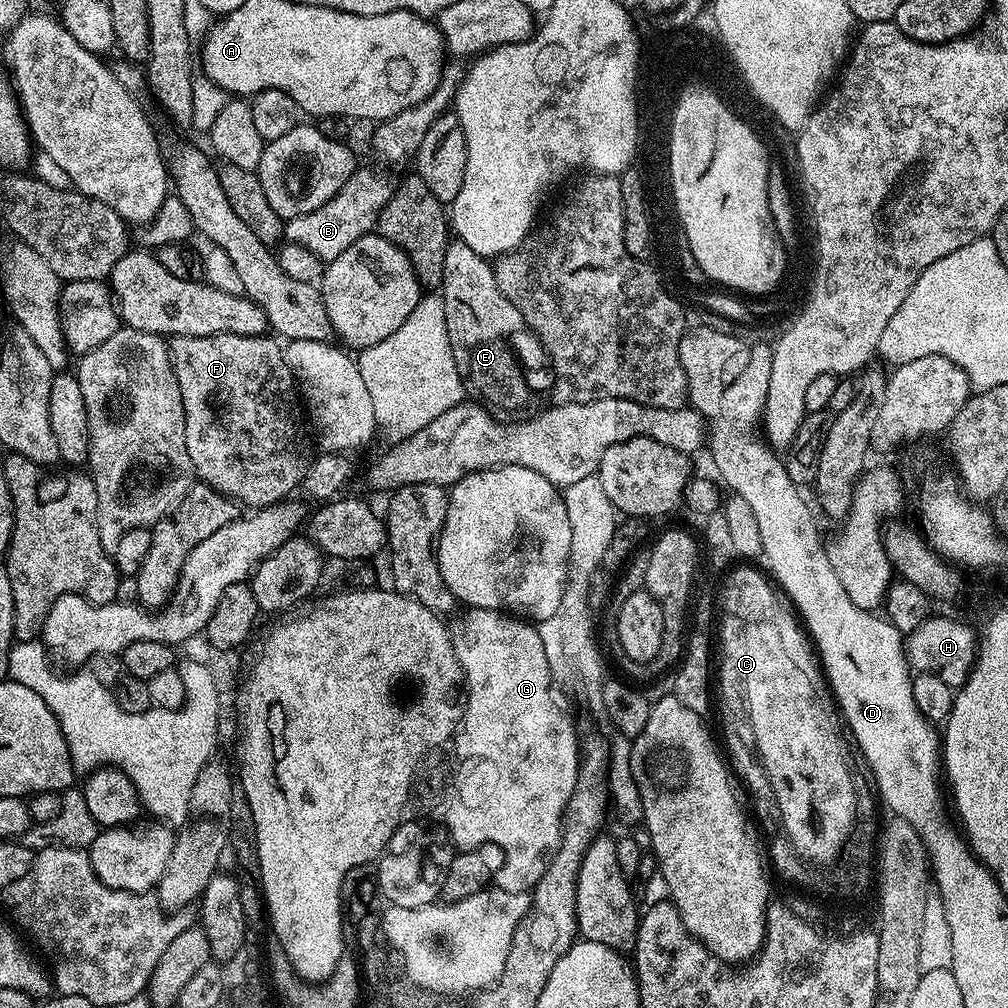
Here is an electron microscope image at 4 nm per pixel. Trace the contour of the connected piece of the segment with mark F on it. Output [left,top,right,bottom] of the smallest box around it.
[168,332,314,510]

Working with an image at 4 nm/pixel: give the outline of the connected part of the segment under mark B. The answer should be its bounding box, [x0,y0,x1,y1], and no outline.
[284,166,393,262]

